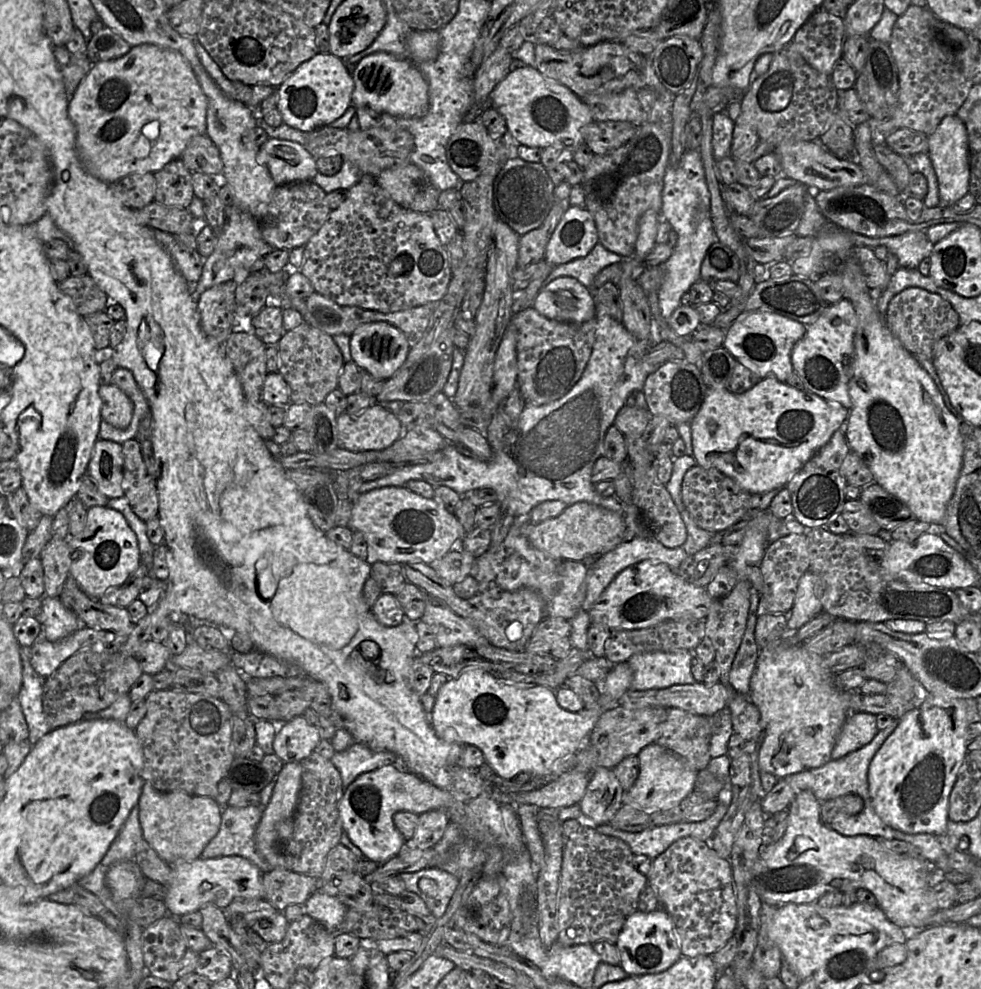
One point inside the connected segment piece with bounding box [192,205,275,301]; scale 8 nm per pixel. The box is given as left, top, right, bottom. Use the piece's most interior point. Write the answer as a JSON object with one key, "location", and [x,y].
{"location":[240,244]}

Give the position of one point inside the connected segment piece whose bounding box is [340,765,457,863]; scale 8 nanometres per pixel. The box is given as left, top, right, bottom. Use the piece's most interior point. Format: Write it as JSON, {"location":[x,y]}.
{"location":[368,805]}

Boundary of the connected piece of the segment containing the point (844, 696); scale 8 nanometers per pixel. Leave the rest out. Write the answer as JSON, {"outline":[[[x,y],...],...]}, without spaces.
{"outline":[[[778,638],[760,650],[750,680],[750,701],[759,709],[763,721],[763,736],[759,750],[758,766],[777,778],[818,768],[831,758],[831,753],[841,728],[852,712],[849,709],[850,692],[837,689],[833,675],[824,667],[824,656],[808,651],[803,645],[789,646]]]}

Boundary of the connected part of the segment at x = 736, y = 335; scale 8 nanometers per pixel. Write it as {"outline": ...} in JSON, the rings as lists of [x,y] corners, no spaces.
{"outline":[[[751,311],[738,317],[726,330],[723,348],[728,350],[760,379],[773,377],[785,382],[794,371],[791,352],[805,335],[807,326],[796,320],[769,311]]]}

